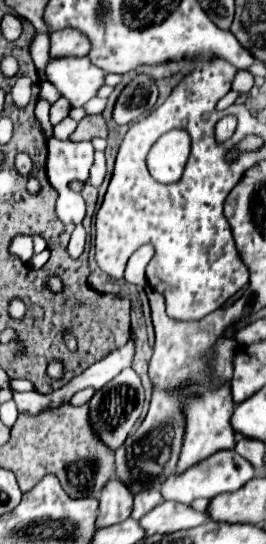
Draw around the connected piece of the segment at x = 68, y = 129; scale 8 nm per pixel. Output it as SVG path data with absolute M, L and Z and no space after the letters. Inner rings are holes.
M66 116L62 122L58 122L58 124L54 126L54 136L56 136L58 140L68 140L74 130L76 130L76 122L74 122L70 116Z

